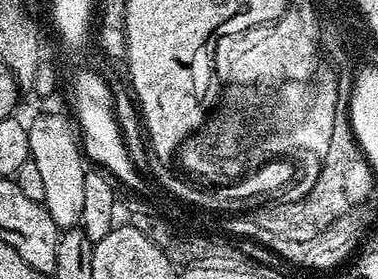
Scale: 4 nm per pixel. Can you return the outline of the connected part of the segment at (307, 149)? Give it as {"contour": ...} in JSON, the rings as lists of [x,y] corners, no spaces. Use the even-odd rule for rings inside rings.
{"contour":[[[313,47],[313,59],[313,65],[307,65],[305,79],[283,77],[278,86],[263,81],[224,84],[215,111],[210,112],[205,124],[185,139],[178,149],[177,161],[187,171],[185,173],[210,186],[224,187],[274,159],[302,161],[302,168],[315,171],[327,165],[337,126],[341,75],[335,75],[326,64],[320,47]],[[318,77],[327,88],[317,86]],[[283,109],[287,109],[289,115],[283,115]],[[273,111],[281,117],[281,127],[261,127],[263,121],[269,121]]]}

